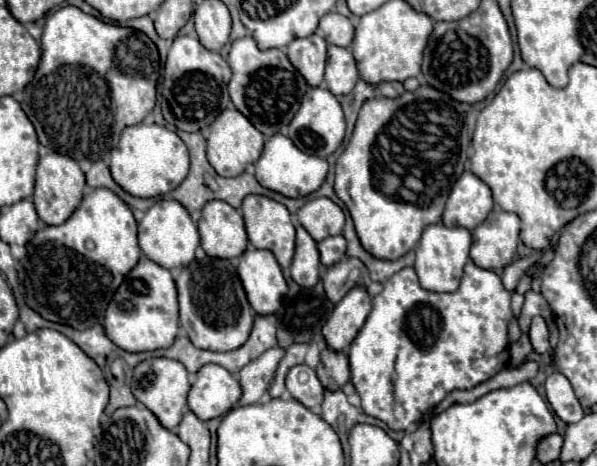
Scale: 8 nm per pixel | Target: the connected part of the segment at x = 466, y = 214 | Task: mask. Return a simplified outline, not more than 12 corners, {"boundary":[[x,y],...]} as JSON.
{"boundary":[[465,171],[443,213],[447,227],[473,229],[489,215],[491,189]]}

